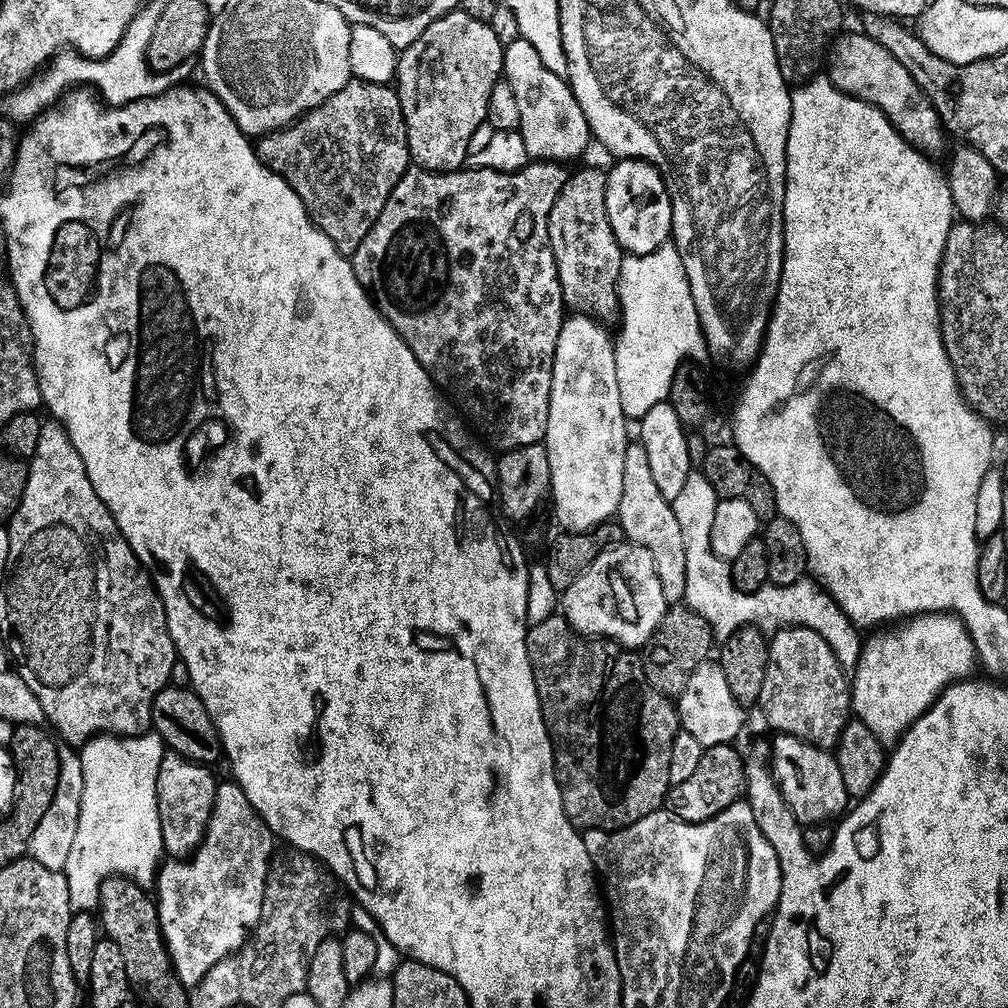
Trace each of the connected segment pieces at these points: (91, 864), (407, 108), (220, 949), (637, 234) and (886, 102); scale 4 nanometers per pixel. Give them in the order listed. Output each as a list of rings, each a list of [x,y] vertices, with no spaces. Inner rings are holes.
[[[156,730],[131,738],[105,734],[93,737],[79,749],[84,776],[82,812],[73,849],[62,864],[77,909],[92,910],[99,905],[99,887],[106,879],[124,877],[148,890],[156,875],[161,875],[166,849],[157,784],[165,755],[164,740]]]
[[[457,10],[434,22],[430,30],[403,49],[398,65],[398,95],[408,127],[408,149],[412,152],[413,165],[437,174],[447,174],[459,172],[469,163],[470,140],[480,126],[488,123],[491,96],[504,76],[506,44],[500,41],[499,34],[492,27],[491,23],[483,24],[470,18],[470,14]]]
[[[235,782],[221,783],[216,791],[216,804],[212,810],[208,831],[199,848],[188,859],[170,858],[164,864],[164,880],[173,888],[182,891],[189,886],[206,886],[194,892],[190,888],[190,898],[182,898],[179,906],[180,920],[171,927],[176,933],[176,939],[169,943],[169,951],[175,967],[181,966],[178,978],[181,983],[197,985],[204,980],[214,967],[224,959],[233,957],[246,942],[251,934],[263,923],[265,890],[270,882],[270,862],[274,852],[276,837],[261,819],[260,813],[249,800],[244,800],[240,787]],[[192,914],[198,914],[198,925],[194,927],[189,921]]]
[[[643,159],[620,160],[608,178],[608,217],[617,242],[625,253],[633,256],[649,256],[669,243],[674,232],[672,196],[652,164]]]
[[[843,36],[830,48],[832,85],[847,96],[855,96],[858,100],[874,105],[887,116],[888,121],[909,144],[920,150],[928,150],[942,135],[941,120],[912,80],[911,74],[899,65],[884,44],[875,44],[864,36]]]

